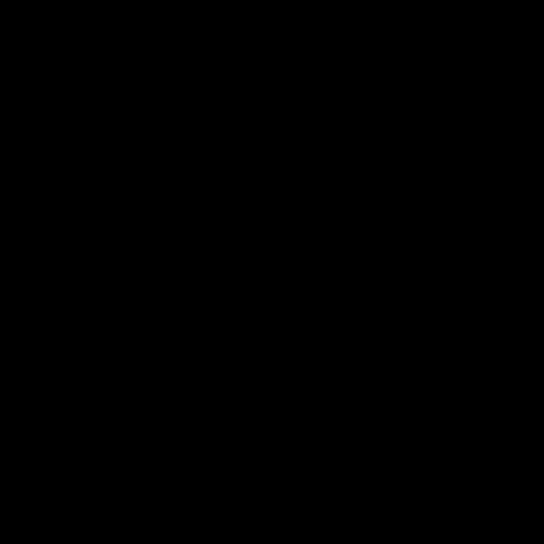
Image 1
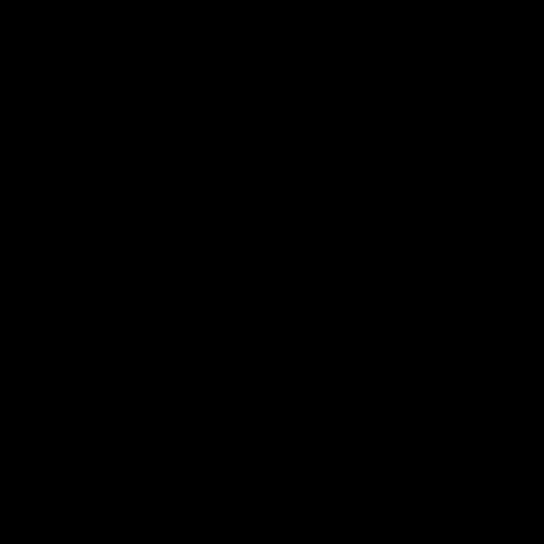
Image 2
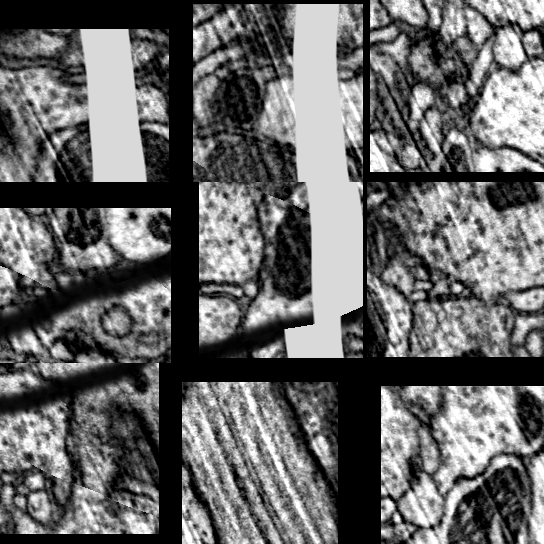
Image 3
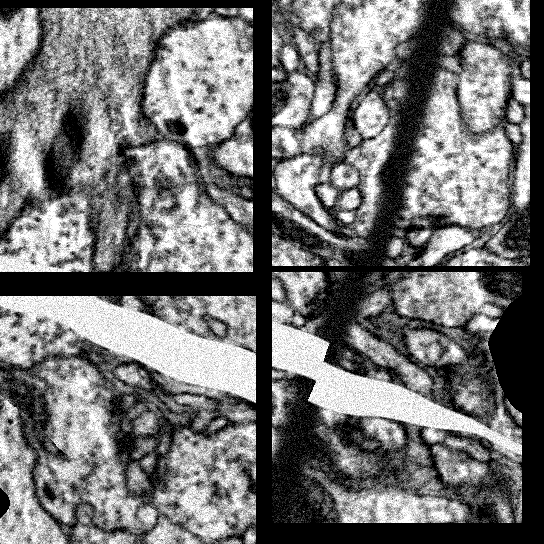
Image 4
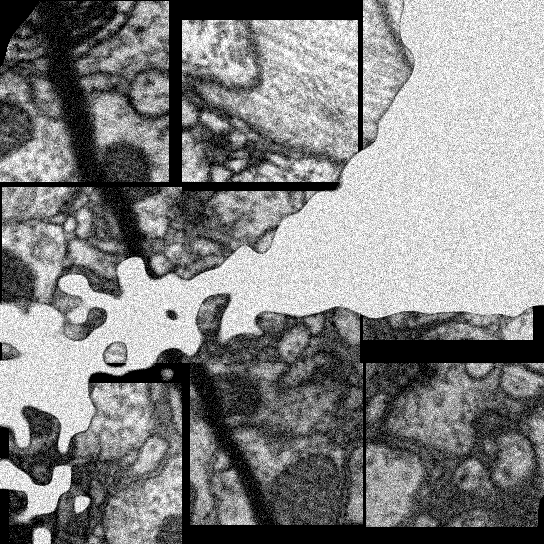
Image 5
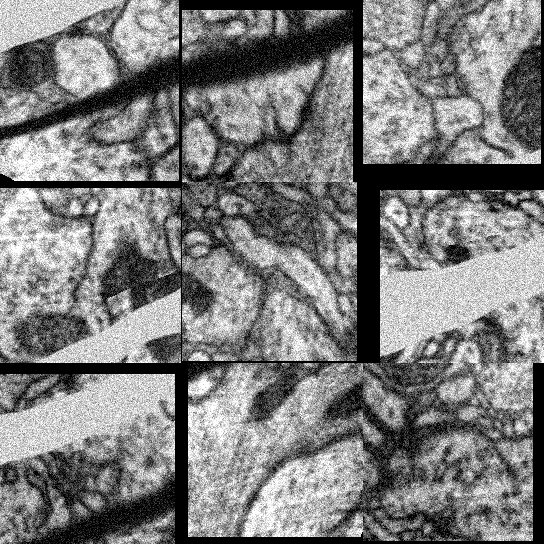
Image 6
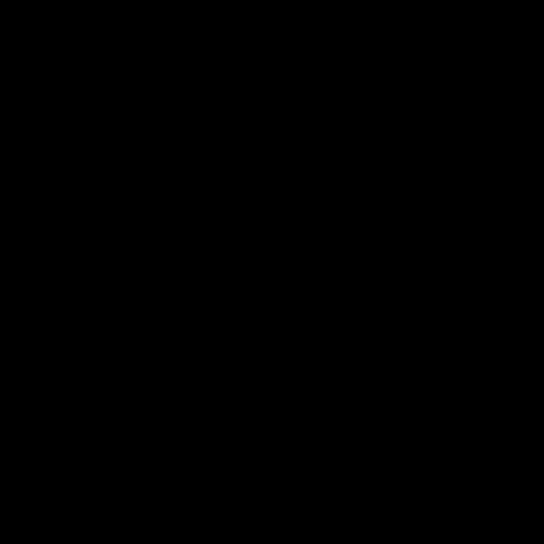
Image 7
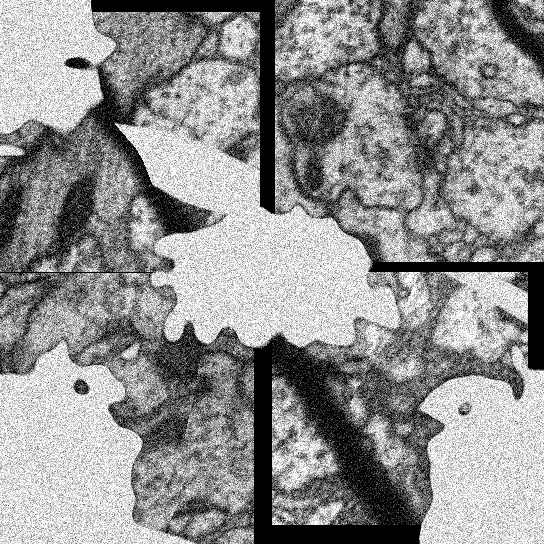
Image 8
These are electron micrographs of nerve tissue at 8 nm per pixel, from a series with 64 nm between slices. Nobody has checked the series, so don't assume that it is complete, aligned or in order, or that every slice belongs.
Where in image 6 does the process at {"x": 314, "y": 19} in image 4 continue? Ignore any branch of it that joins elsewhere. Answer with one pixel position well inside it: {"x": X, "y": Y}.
{"x": 127, "y": 122}

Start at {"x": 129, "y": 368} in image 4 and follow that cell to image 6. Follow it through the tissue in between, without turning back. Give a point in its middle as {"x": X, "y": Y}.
{"x": 93, "y": 500}

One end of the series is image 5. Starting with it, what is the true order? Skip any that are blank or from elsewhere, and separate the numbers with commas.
5, 3, 6, 8, 4

